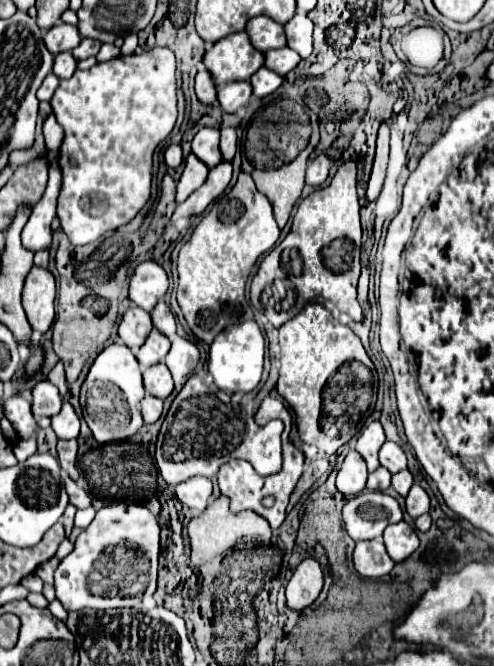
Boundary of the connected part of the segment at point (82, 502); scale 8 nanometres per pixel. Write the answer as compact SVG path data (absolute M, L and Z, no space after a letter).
M64 472L64 484L66 484L68 498L70 498L70 502L72 502L76 508L86 508L86 506L90 506L90 500L92 500L92 498L90 498L88 490L82 488L82 486L78 486L74 480L70 480L66 472Z

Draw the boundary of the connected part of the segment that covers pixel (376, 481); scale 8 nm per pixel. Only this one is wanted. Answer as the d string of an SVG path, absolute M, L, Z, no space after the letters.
M378 466L370 476L368 476L368 484L366 488L370 490L386 490L390 486L390 472L388 470L382 470L382 466Z

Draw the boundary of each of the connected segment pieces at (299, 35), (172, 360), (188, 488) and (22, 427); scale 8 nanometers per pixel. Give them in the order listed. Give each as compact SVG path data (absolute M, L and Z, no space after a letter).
M296 14L288 24L284 24L288 46L296 50L302 58L312 54L312 20L306 14Z
M176 336L172 340L172 348L166 356L166 366L172 372L174 380L188 376L196 368L198 360L200 360L200 352L198 352L196 344L192 344L180 336Z
M194 476L176 486L176 496L188 508L202 512L208 504L208 498L212 496L212 480L204 476Z
M10 394L4 402L4 412L6 412L6 418L12 422L18 438L22 440L30 440L32 436L36 436L36 428L38 428L38 422L36 418L32 416L32 410L30 410L30 402L24 394Z

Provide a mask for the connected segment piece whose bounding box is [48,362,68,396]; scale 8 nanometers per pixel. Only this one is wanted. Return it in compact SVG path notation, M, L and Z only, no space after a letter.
M58 362L58 364L50 370L48 380L50 380L52 384L58 386L58 390L60 390L62 396L68 392L68 386L66 386L66 374L64 374L64 364L62 364L62 362Z

